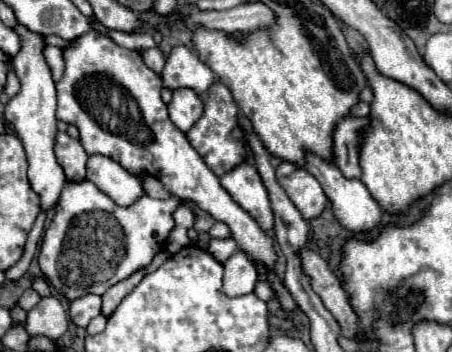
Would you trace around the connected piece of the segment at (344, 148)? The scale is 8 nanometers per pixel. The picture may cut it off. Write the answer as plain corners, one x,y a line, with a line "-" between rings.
343,118
333,130
331,162
345,178
361,178
359,168
359,134
367,126
367,118

